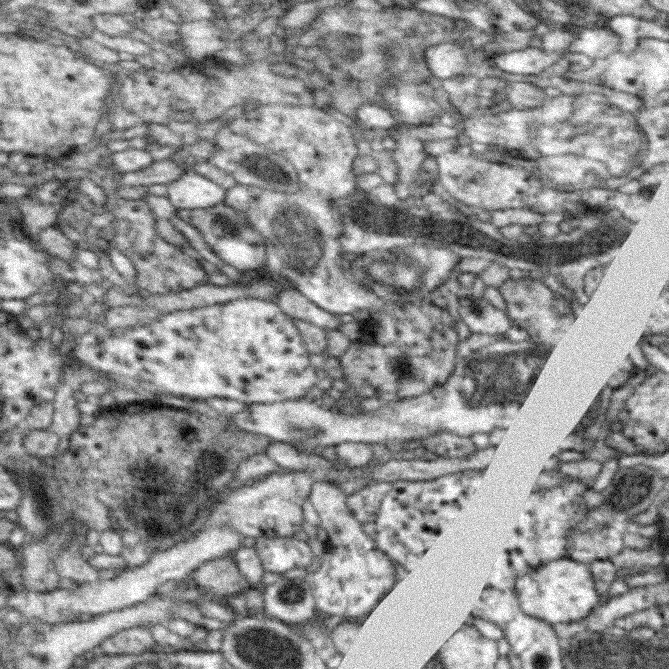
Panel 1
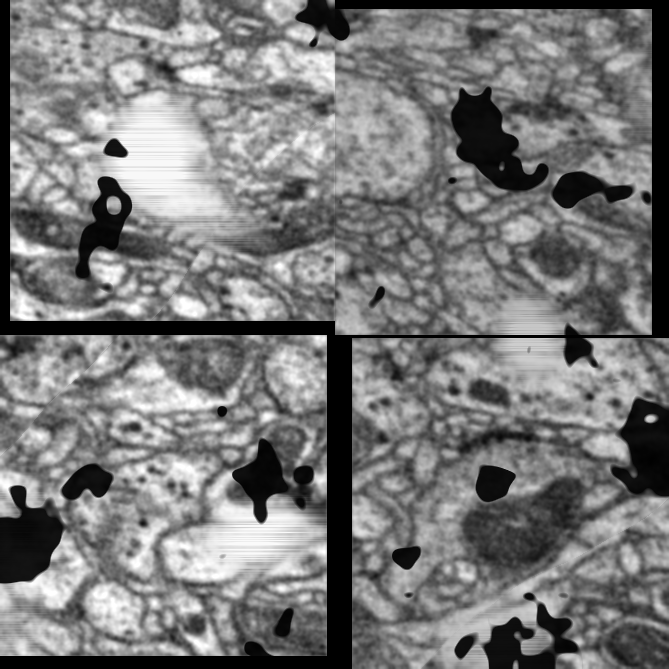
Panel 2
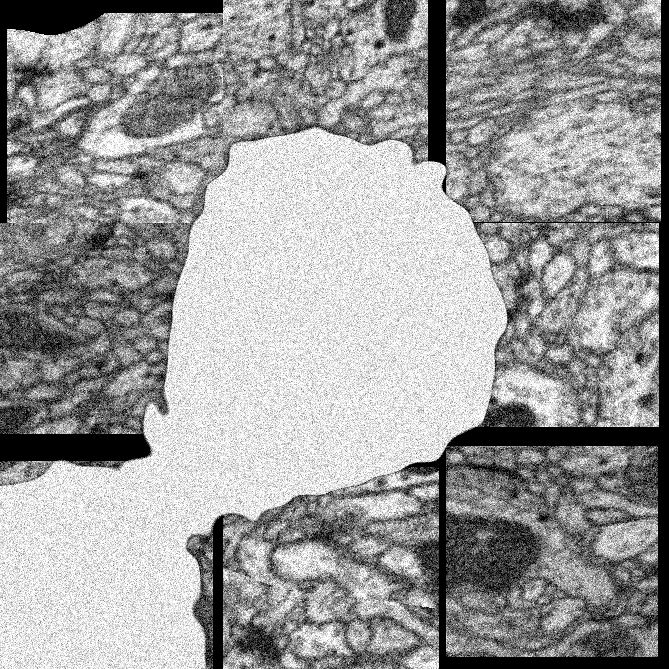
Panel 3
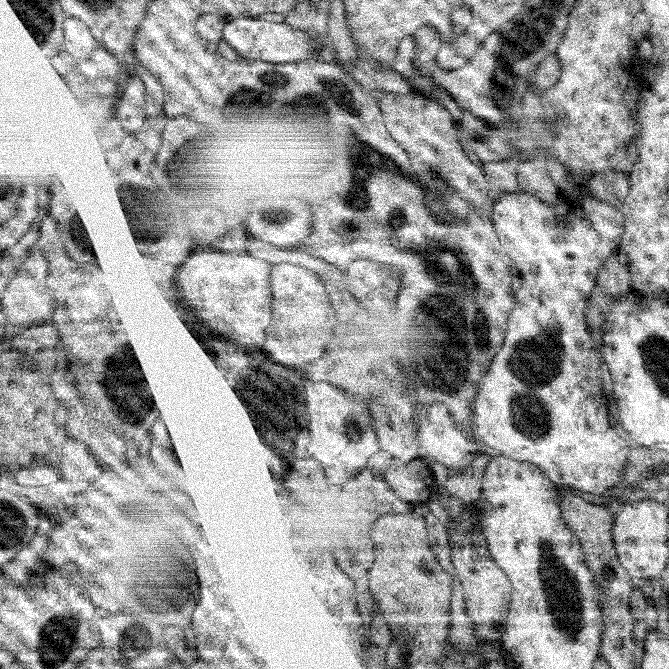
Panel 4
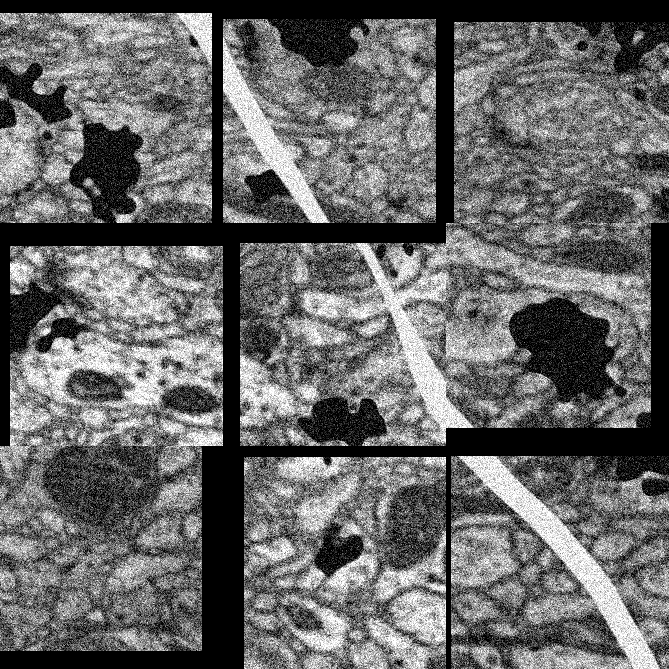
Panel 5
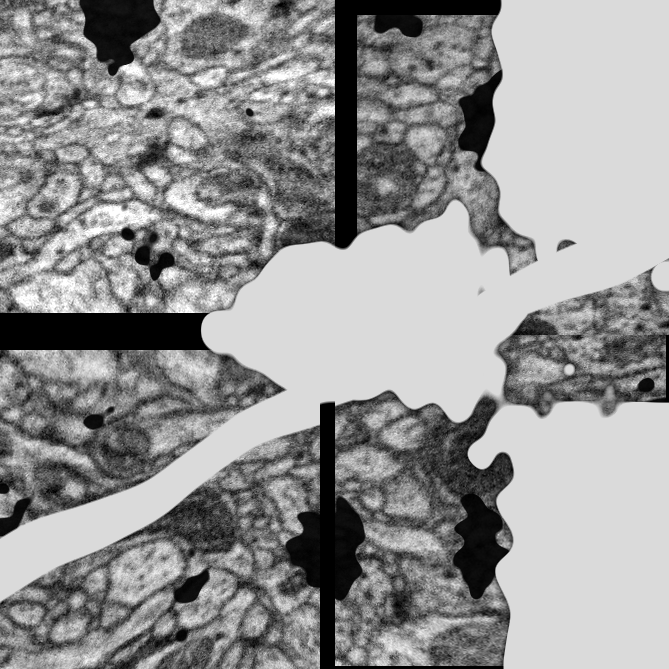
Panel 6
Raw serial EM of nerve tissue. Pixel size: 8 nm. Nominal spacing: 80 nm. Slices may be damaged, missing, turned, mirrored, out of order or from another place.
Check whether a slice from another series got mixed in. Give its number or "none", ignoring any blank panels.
4

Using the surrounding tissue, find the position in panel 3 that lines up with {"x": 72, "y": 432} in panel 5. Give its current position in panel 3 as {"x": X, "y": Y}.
{"x": 543, "y": 474}

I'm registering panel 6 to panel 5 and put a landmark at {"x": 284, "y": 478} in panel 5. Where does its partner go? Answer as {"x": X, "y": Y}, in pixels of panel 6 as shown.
{"x": 307, "y": 450}

